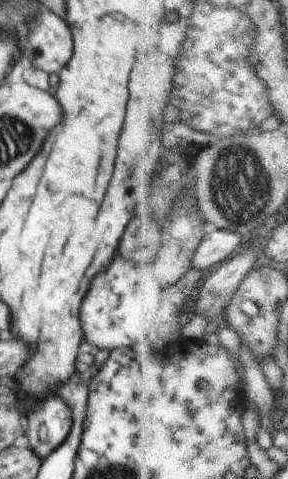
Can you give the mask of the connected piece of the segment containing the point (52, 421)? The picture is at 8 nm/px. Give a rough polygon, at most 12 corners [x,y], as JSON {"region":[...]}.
{"region":[[62,397],[31,399],[24,423],[42,462],[70,434]]}

